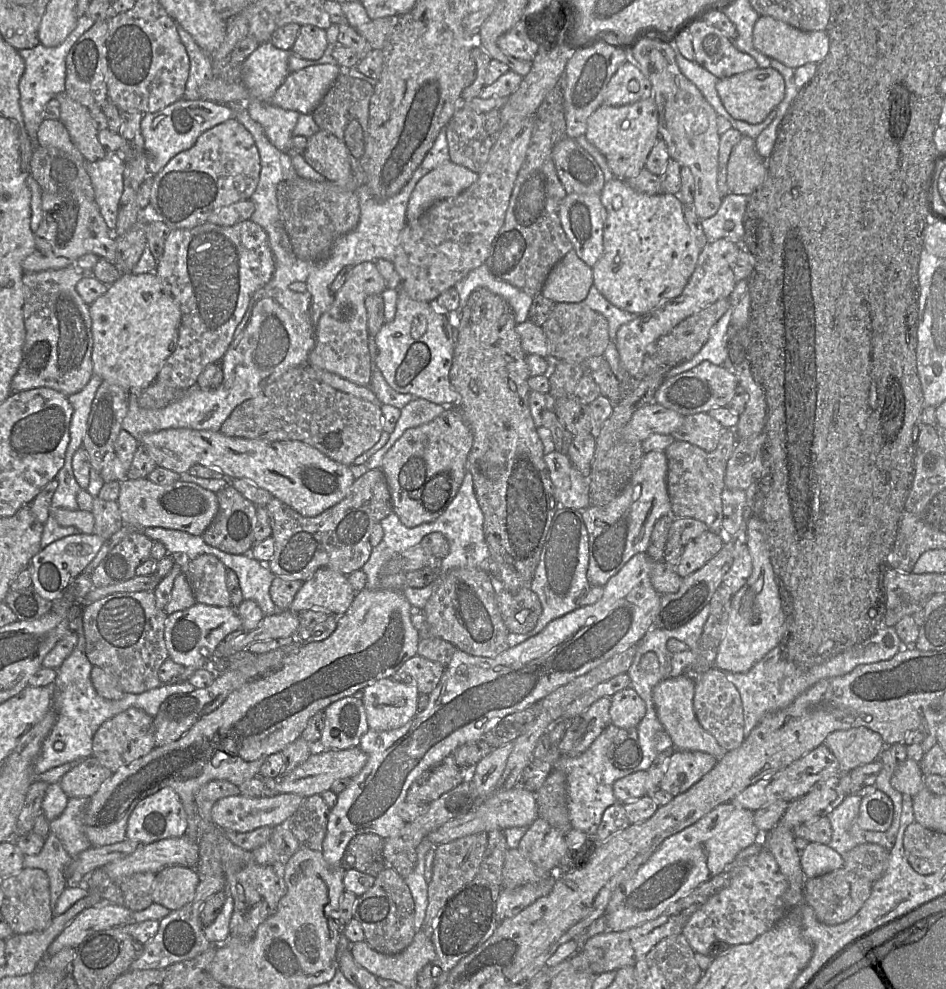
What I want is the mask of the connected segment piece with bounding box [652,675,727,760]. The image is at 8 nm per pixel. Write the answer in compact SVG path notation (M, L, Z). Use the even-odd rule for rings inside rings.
M686 675L664 679L653 688L652 696L660 723L673 741L676 750L701 751L720 760L726 753L718 741L699 723L693 708L695 682Z

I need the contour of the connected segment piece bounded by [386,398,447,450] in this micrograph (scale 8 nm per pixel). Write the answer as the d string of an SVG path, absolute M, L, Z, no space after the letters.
M414 398L401 409L401 415L395 425L394 432L386 443L388 450L407 429L429 423L446 409L447 406L435 404L422 398Z

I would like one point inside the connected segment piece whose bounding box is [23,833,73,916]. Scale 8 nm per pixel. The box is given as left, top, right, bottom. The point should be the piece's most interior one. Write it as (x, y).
(53, 859)

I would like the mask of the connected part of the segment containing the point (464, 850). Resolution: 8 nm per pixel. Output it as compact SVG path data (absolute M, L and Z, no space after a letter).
M479 832L436 846L432 864L432 876L428 883L428 906L422 930L432 935L434 920L448 901L477 874L488 844L488 833Z

